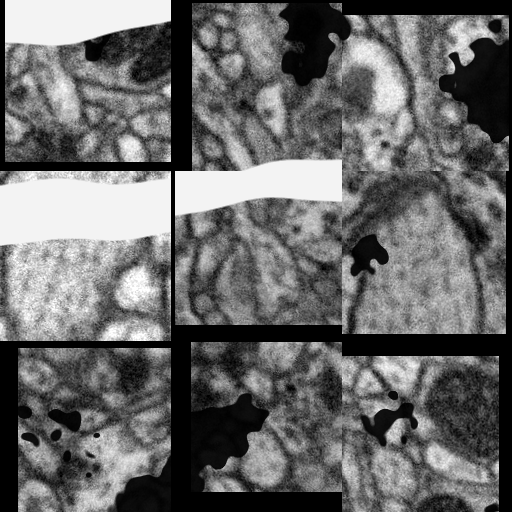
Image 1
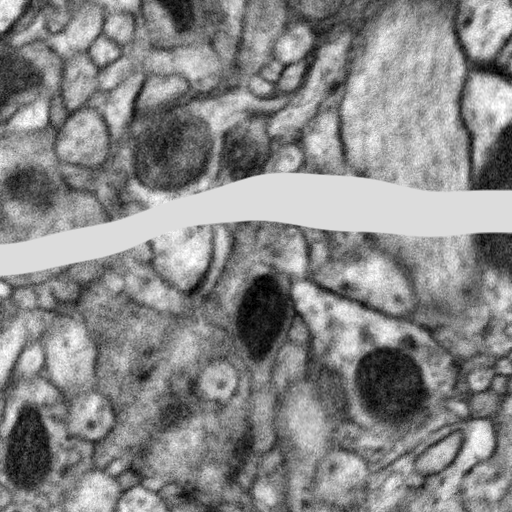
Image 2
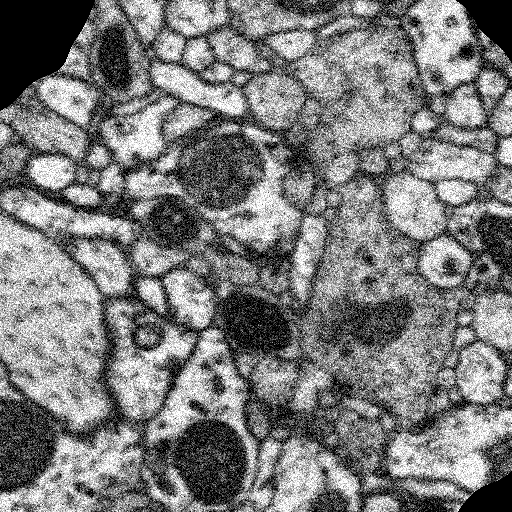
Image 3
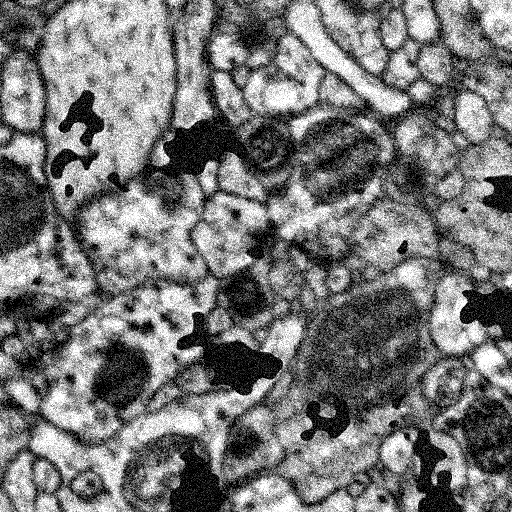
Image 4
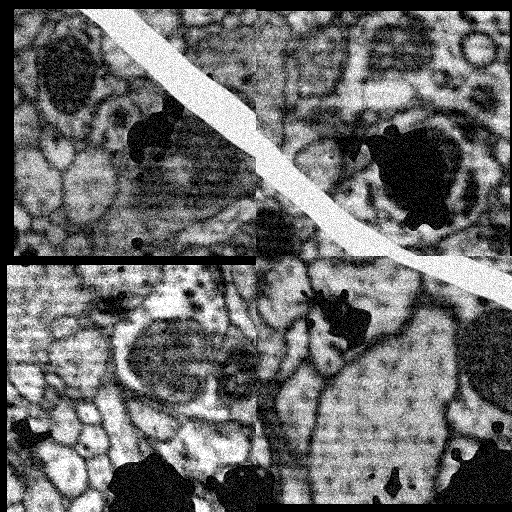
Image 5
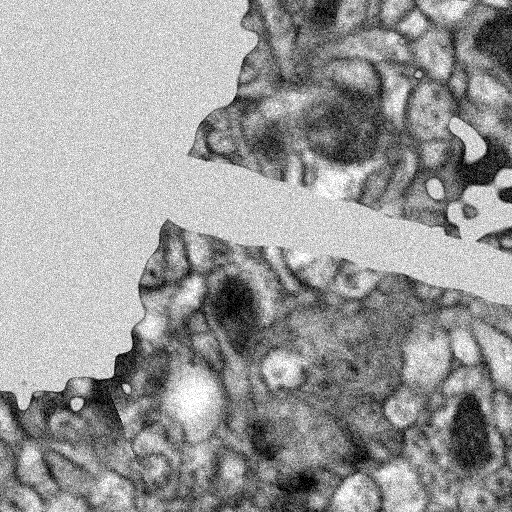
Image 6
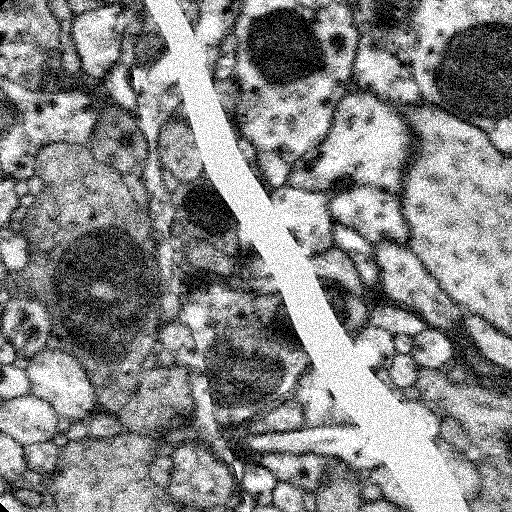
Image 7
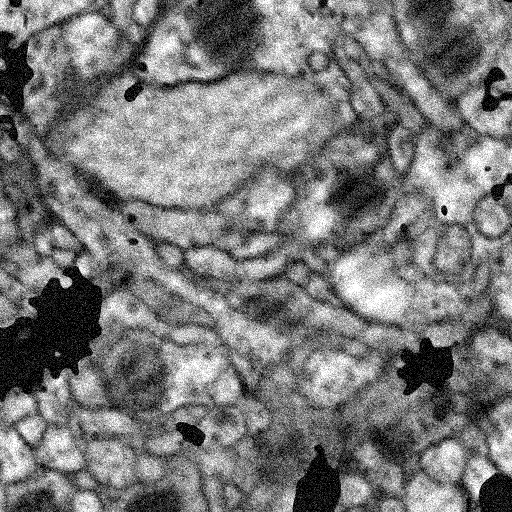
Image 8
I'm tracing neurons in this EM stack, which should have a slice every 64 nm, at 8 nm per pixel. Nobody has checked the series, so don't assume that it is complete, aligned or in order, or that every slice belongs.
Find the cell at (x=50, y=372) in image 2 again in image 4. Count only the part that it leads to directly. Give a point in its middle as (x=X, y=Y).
(x=456, y=328)

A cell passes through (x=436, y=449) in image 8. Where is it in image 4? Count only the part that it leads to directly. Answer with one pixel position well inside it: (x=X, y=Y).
(x=375, y=511)

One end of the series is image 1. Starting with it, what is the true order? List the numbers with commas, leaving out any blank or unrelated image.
1, 8, 6, 2, 3, 5, 7, 4

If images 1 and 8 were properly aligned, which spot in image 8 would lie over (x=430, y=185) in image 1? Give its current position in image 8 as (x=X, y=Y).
(x=64, y=147)

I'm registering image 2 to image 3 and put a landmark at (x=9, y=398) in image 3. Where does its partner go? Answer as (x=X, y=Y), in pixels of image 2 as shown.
(x=483, y=149)

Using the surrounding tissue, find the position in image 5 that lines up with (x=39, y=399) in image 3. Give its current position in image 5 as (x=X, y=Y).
(x=455, y=357)

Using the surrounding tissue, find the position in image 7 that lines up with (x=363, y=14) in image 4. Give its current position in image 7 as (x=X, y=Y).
(x=323, y=493)

